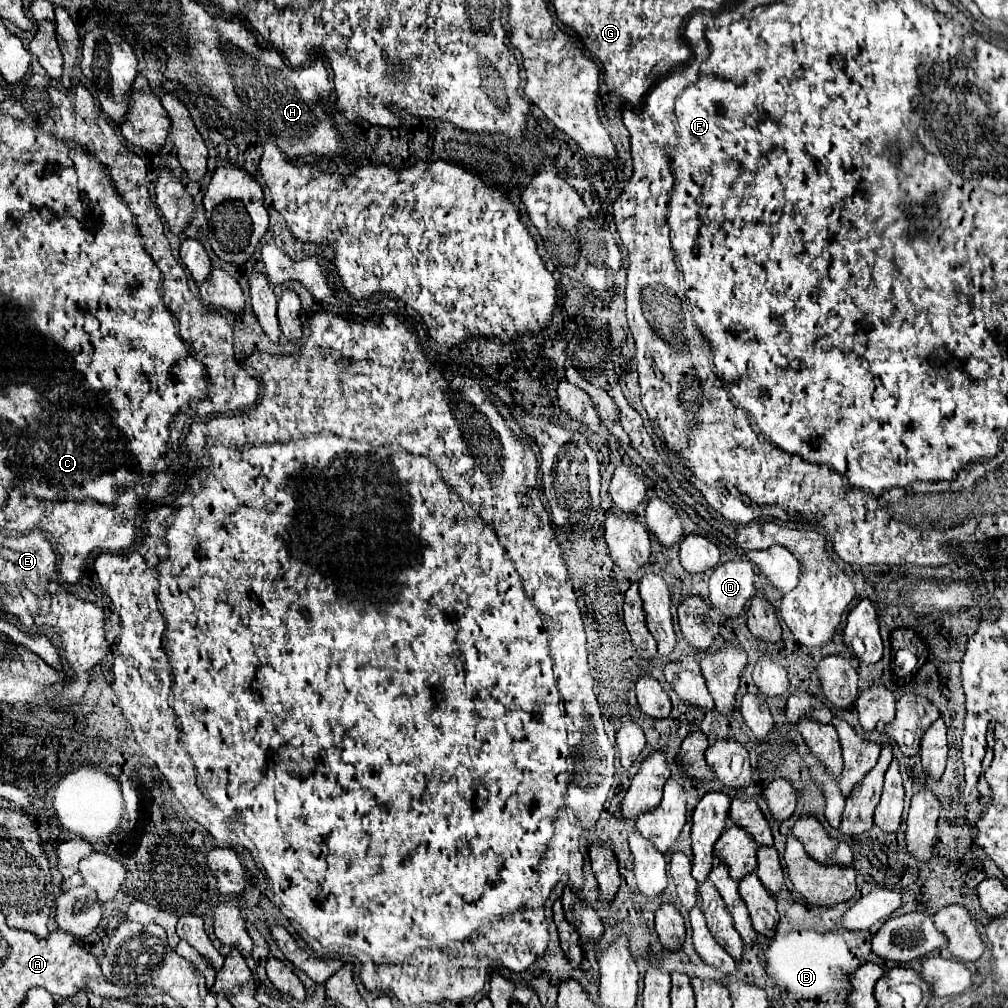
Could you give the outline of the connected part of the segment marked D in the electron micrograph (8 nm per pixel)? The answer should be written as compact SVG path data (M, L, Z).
M730 560L716 566L710 576L710 604L724 616L736 618L752 598L754 570L748 560Z

